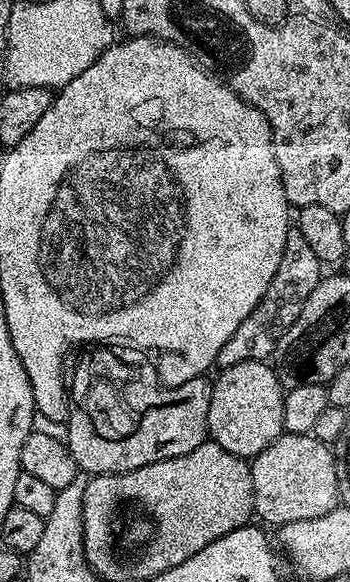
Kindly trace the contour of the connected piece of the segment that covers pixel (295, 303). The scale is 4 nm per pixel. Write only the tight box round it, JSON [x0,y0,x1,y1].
[216,229,322,369]

